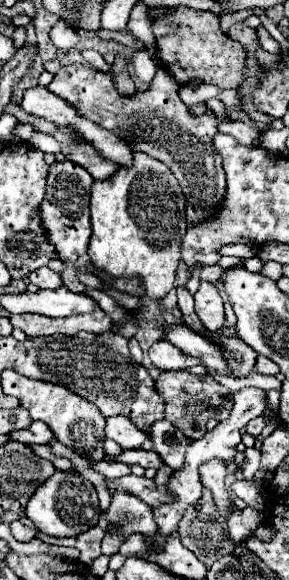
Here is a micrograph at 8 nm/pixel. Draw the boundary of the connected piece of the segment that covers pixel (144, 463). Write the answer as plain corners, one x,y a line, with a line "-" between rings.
125,449
119,457
107,457
111,461
121,461
127,465
141,465
141,467
153,467
153,469
161,469
165,465
165,461
155,453
155,451
145,451
145,449

